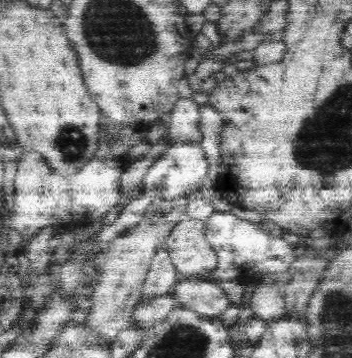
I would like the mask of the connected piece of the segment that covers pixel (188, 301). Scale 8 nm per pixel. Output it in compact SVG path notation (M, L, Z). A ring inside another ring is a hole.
M198 276L180 277L169 294L177 309L188 309L200 316L213 317L231 305L216 281Z

